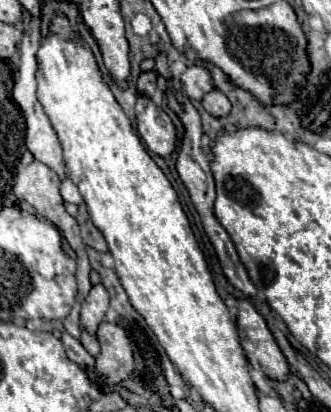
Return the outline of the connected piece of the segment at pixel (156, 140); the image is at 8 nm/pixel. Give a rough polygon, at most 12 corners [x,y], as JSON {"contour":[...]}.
{"contour":[[138,98],[136,126],[146,148],[170,156],[176,130],[152,100]]}

